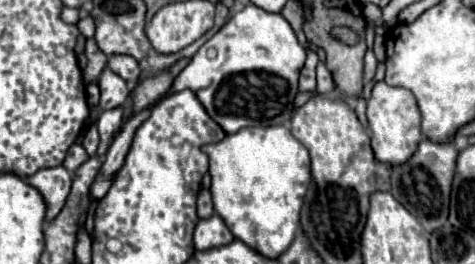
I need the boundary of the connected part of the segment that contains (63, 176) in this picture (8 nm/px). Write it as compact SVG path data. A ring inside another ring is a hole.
M64 165L40 169L38 173L30 175L26 181L42 193L46 201L46 219L52 221L64 207L64 201L70 193L72 179L70 179L68 169Z

